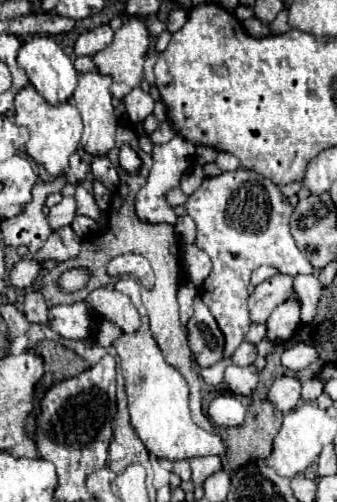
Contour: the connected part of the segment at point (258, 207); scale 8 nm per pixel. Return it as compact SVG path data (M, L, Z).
M239 168L215 178L203 178L201 186L185 202L187 214L195 220L195 244L205 250L213 262L209 276L199 286L199 296L215 316L225 334L225 356L231 356L249 330L249 278L259 266L273 266L283 274L311 274L309 260L295 246L289 234L291 204L281 190L253 170Z

